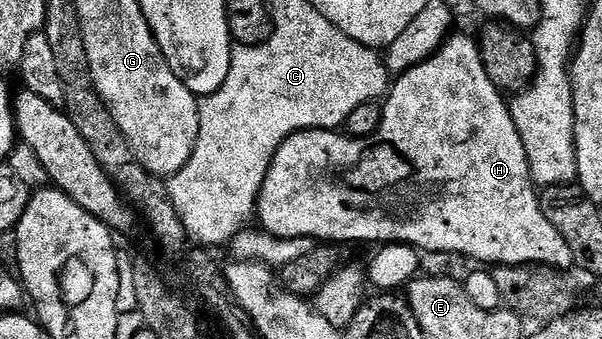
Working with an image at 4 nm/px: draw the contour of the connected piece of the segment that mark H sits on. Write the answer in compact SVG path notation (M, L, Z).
M456 33L448 36L430 57L401 74L391 84L384 98L386 106L382 109L382 118L378 121L378 134L375 137L358 137L353 141L350 137L341 137L341 132L329 129L305 129L299 133L293 133L276 151L276 155L272 159L272 167L268 167L268 175L264 179L262 190L258 196L257 224L271 236L283 237L285 240L312 237L318 243L394 242L411 245L417 250L425 252L456 252L469 258L471 262L481 263L486 267L551 265L553 269L571 268L574 265L574 256L564 235L560 235L560 231L556 231L556 227L552 227L552 223L548 223L548 219L544 215L539 190L530 177L528 155L524 151L520 131L516 131L516 123L510 114L507 98L501 90L493 85L492 80L488 79L488 72L481 61L479 42L474 37L472 39L465 37L462 33Z

